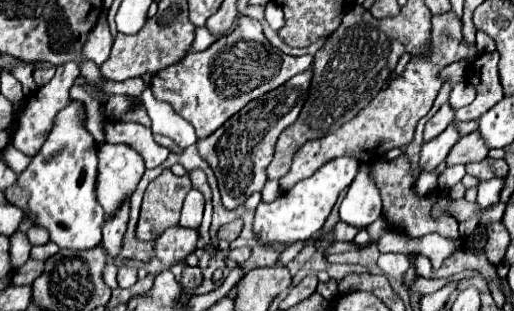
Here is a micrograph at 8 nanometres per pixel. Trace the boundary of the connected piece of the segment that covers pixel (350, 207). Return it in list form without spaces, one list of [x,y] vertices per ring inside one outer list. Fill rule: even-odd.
[[[360,164],[358,174],[340,204],[340,220],[352,226],[366,228],[380,216],[382,202],[378,186],[372,178],[372,164]]]

